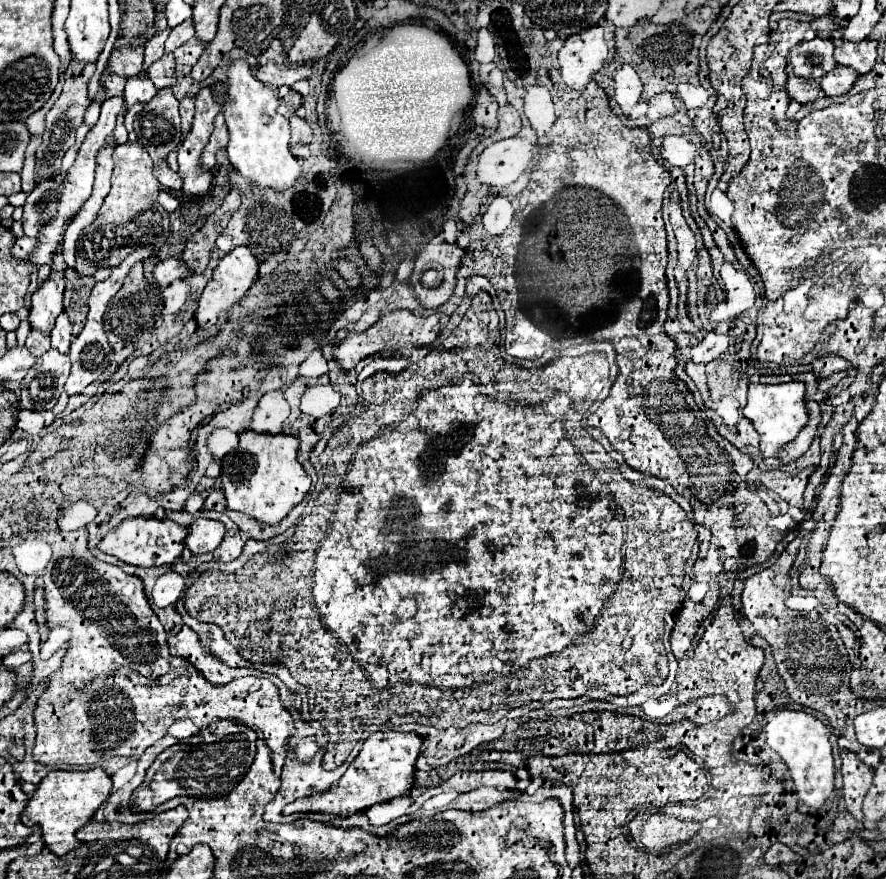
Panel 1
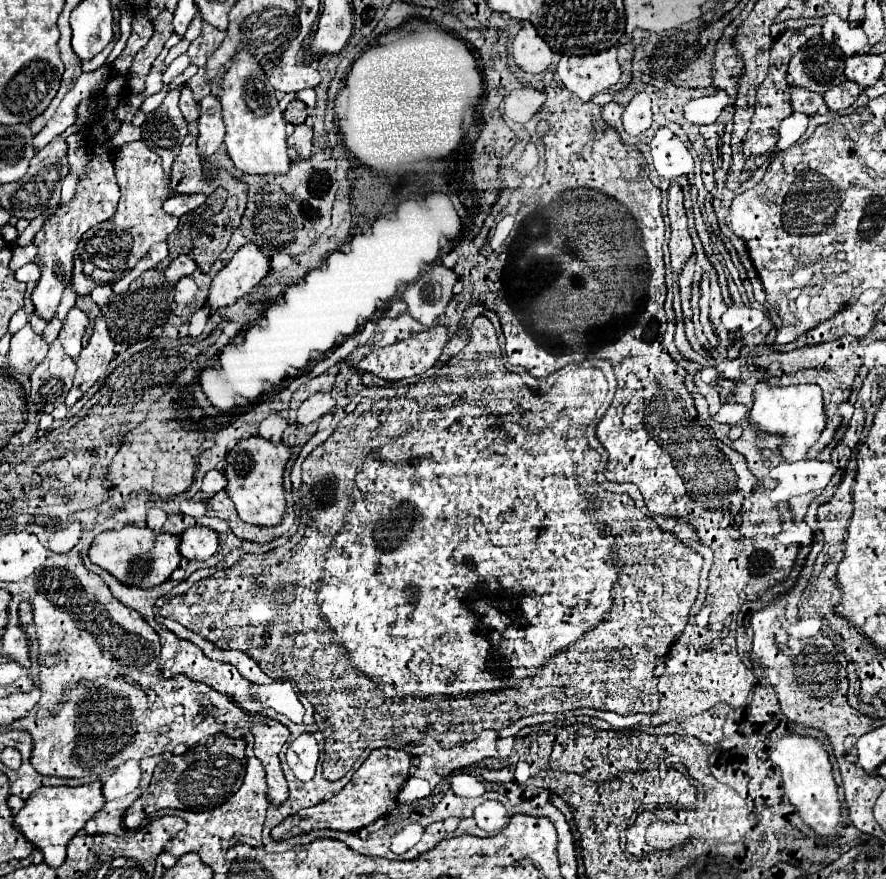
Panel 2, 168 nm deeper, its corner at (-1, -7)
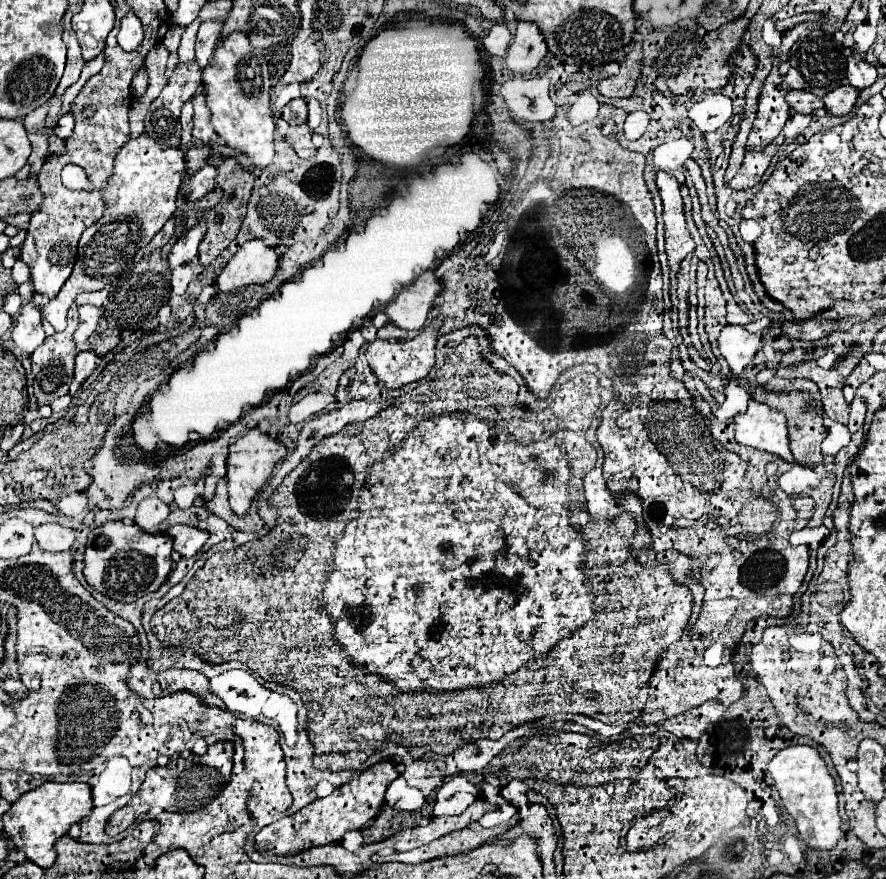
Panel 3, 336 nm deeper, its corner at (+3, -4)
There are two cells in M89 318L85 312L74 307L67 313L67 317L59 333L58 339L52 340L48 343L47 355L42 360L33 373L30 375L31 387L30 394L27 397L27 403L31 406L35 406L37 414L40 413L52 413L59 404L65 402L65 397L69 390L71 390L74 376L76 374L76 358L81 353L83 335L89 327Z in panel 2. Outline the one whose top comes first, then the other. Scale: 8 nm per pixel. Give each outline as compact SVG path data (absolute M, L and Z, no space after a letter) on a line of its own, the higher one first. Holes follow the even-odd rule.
M74 307L67 313L67 317L59 333L58 339L61 340L65 354L76 361L81 353L83 335L89 327L89 318L85 312Z
M60 339L48 343L47 355L30 375L31 387L27 403L37 414L52 413L71 390L77 364L65 354Z

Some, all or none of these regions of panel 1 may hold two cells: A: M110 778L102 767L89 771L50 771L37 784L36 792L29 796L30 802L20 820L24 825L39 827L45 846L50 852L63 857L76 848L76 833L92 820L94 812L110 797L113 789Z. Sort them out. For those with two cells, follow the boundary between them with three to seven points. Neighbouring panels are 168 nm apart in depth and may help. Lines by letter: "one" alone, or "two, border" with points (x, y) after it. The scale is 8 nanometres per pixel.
A: one

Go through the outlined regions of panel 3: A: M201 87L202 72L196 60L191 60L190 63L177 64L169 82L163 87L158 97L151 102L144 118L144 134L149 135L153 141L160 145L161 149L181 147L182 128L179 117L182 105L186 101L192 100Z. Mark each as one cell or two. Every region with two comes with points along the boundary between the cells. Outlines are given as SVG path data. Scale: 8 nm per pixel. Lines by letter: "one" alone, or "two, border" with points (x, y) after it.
A: one

